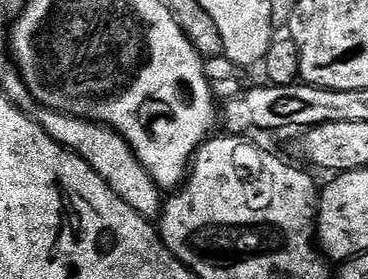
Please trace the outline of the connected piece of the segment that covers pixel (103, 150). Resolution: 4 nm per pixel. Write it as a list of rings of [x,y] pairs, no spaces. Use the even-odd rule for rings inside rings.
[[[33,104],[30,107],[27,110],[29,117],[34,118],[45,129],[47,136],[51,136],[51,140],[55,140],[72,154],[78,154],[87,164],[91,164],[91,168],[95,168],[95,172],[103,176],[111,192],[115,192],[115,196],[119,196],[123,204],[135,208],[139,216],[150,220],[160,219],[163,191],[155,184],[147,168],[139,164],[135,152],[129,147],[127,140],[123,140],[123,136],[116,134],[110,126],[103,126],[99,122],[88,122],[70,114],[61,114],[58,110],[47,109],[46,106]]]

